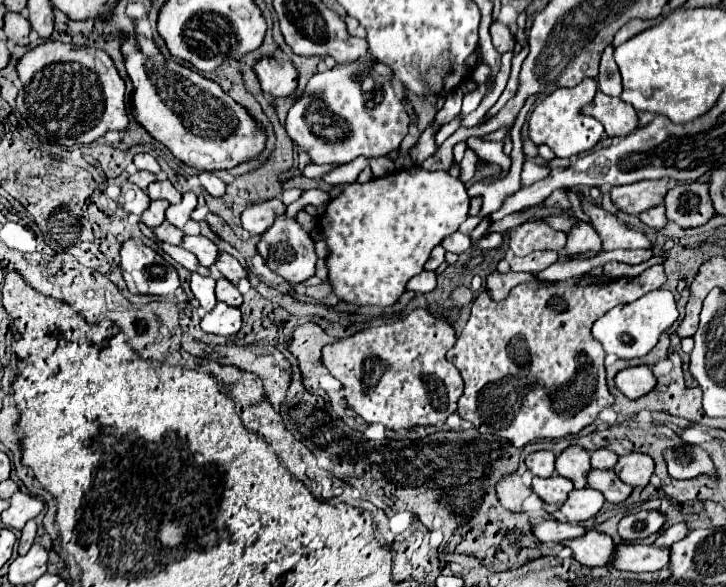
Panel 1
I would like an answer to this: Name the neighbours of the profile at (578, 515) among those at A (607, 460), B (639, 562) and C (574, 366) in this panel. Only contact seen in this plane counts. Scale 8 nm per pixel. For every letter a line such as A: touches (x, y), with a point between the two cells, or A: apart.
A: apart
B: apart
C: apart

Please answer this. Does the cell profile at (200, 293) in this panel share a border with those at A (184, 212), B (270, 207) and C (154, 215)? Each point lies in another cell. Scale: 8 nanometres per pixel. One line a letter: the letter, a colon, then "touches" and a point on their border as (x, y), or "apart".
A: apart
B: apart
C: apart

